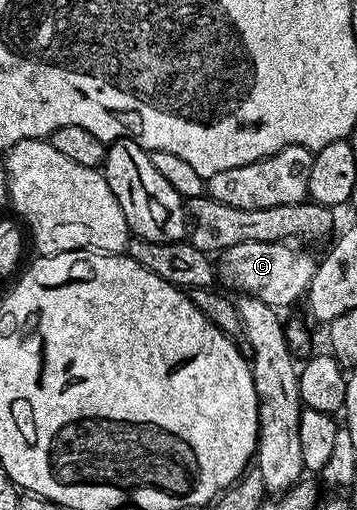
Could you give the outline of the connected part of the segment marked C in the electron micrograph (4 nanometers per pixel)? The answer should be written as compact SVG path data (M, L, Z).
M279 241L245 242L229 247L217 258L218 281L224 282L228 286L226 287L228 291L240 290L238 292L240 295L265 300L265 304L270 306L276 308L291 306L298 298L300 301L306 295L317 265L316 255L311 255L309 251L302 250L299 246L303 247L290 241Z

